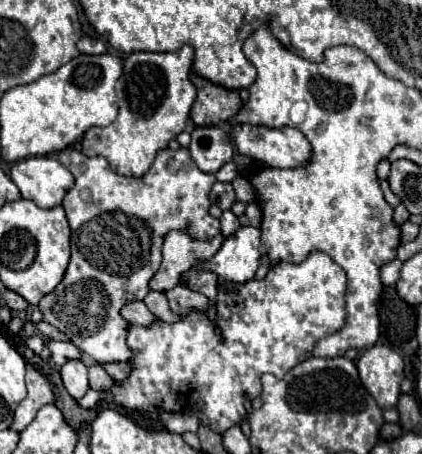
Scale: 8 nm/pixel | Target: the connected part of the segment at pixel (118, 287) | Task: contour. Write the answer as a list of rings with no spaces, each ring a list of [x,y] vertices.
[[[68,147],[68,149],[64,149],[64,151],[60,151],[60,153],[58,153],[58,161],[60,161],[62,165],[66,165],[66,167],[72,171],[72,175],[76,177],[74,189],[72,189],[72,191],[66,195],[66,199],[64,199],[66,217],[68,217],[70,227],[72,227],[72,241],[70,241],[72,259],[70,259],[70,265],[68,265],[68,269],[66,269],[64,279],[60,281],[60,285],[58,285],[52,293],[48,293],[48,295],[44,295],[44,297],[40,299],[38,309],[42,311],[44,321],[48,321],[48,323],[54,325],[56,329],[60,329],[66,337],[70,337],[70,341],[74,341],[74,345],[76,345],[80,351],[84,351],[90,359],[94,359],[96,363],[104,365],[104,363],[112,363],[112,361],[130,361],[136,353],[134,353],[134,351],[128,347],[128,343],[126,343],[130,325],[128,325],[128,321],[120,315],[120,309],[122,309],[126,303],[130,303],[130,301],[142,301],[142,299],[148,295],[148,291],[150,291],[150,279],[154,277],[154,273],[158,271],[158,267],[160,267],[160,263],[162,263],[162,243],[164,243],[164,237],[166,237],[170,231],[186,231],[192,239],[198,239],[198,241],[210,241],[212,237],[216,237],[216,235],[220,233],[220,221],[214,219],[214,217],[208,213],[208,209],[210,209],[210,205],[212,205],[208,195],[210,195],[210,189],[212,189],[216,177],[214,177],[212,173],[202,173],[202,171],[196,167],[196,163],[192,163],[190,151],[184,149],[184,147],[180,147],[178,151],[172,151],[172,149],[160,151],[160,153],[156,155],[156,159],[154,159],[150,171],[148,171],[144,177],[140,177],[140,179],[118,175],[118,173],[114,173],[114,171],[108,167],[108,161],[106,161],[104,157],[92,157],[92,159],[90,159],[90,157],[82,155],[80,151],[76,151],[74,147]]]

